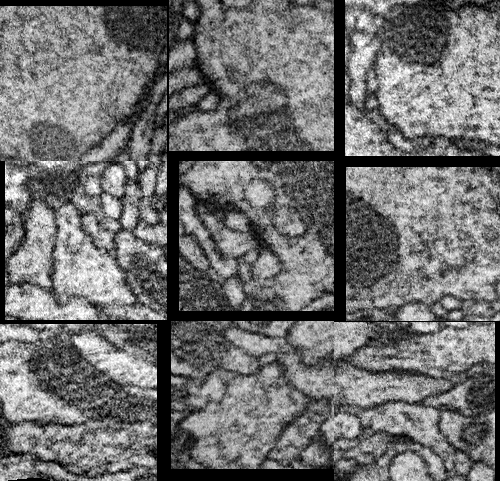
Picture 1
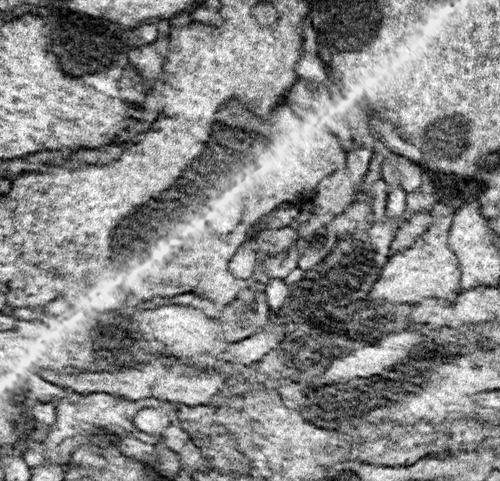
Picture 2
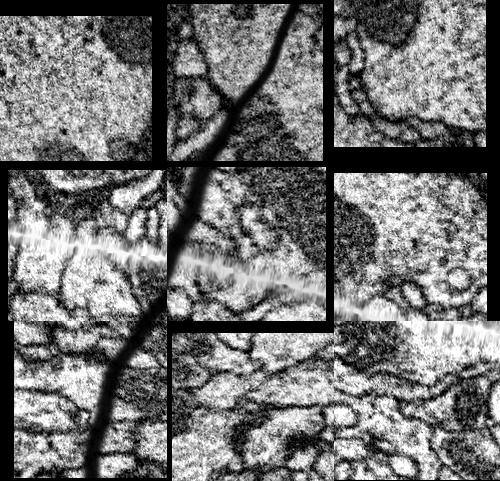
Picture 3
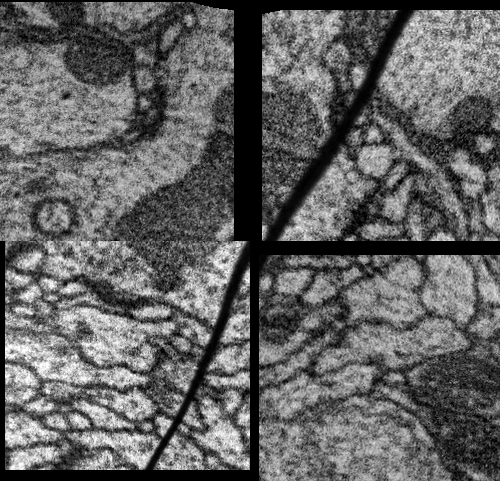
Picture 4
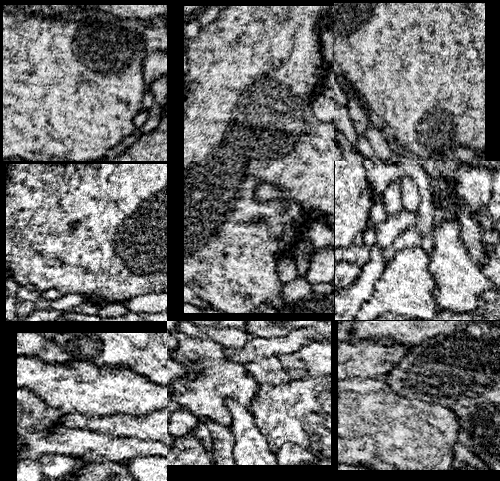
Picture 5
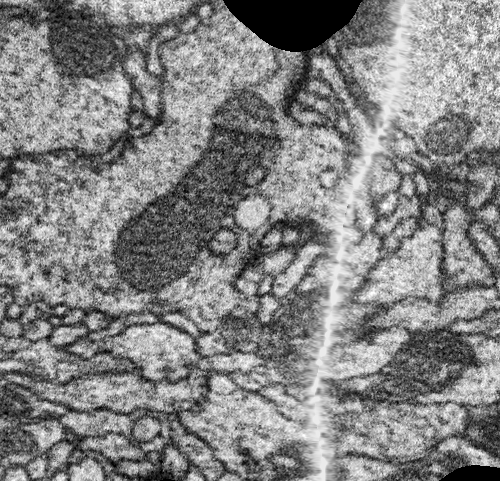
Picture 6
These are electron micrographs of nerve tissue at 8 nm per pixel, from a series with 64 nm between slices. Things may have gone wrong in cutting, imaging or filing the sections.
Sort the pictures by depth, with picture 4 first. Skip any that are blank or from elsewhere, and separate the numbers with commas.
4, 5, 6, 1, 2, 3

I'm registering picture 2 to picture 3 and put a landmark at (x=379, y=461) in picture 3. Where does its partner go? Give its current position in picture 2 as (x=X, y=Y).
(x=110, y=455)

